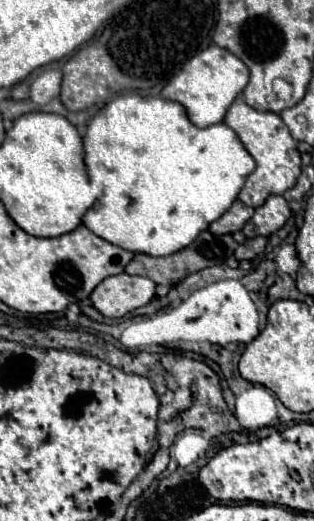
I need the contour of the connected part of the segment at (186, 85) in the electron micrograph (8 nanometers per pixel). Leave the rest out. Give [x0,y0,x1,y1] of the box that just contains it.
[162,45,248,127]

